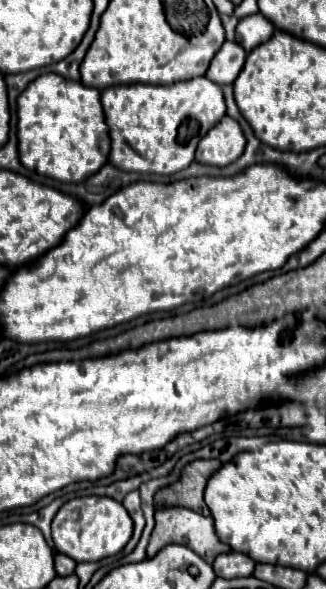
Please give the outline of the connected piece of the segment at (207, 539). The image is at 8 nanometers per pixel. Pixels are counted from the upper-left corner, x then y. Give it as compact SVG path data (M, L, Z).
M166 507L166 509L156 511L156 527L154 527L150 543L148 543L148 557L154 557L164 545L170 545L170 543L188 545L194 553L200 553L200 557L204 557L208 563L212 563L216 555L232 551L226 543L222 543L216 537L212 517L204 517L204 515L194 513L194 511L186 509L186 507Z

